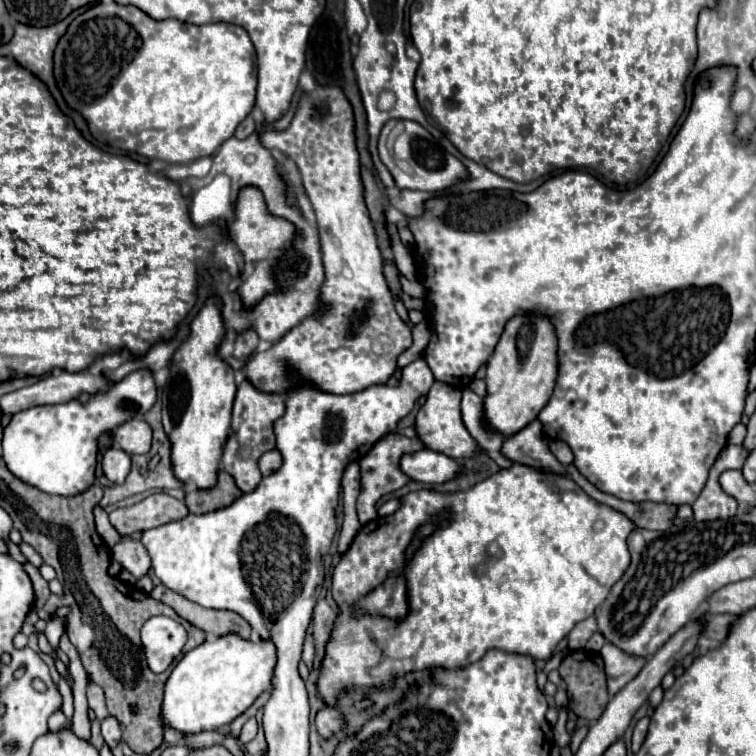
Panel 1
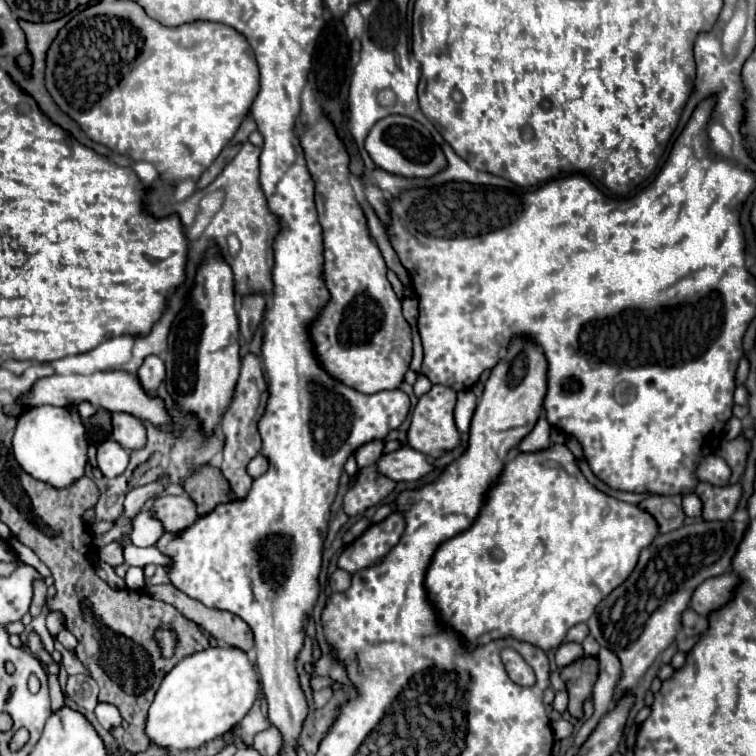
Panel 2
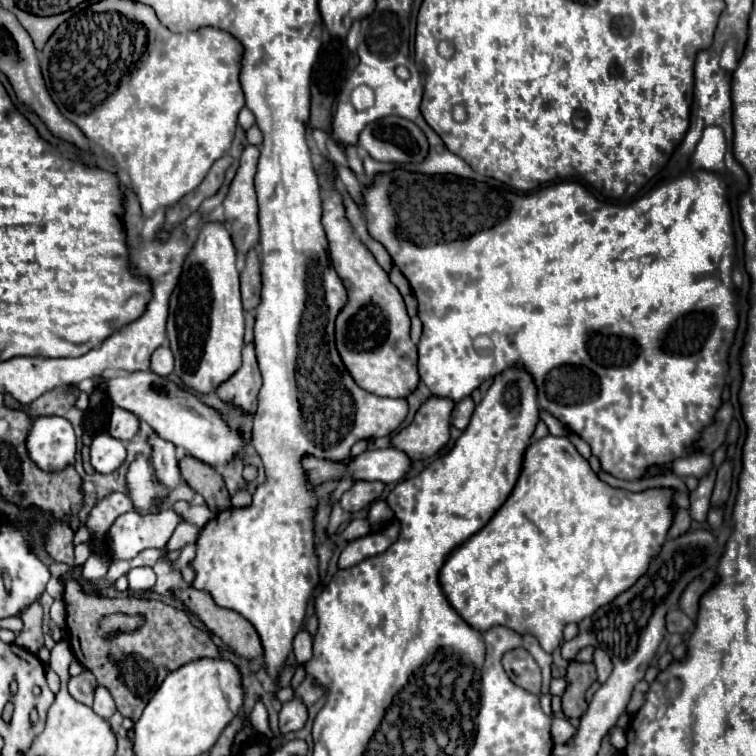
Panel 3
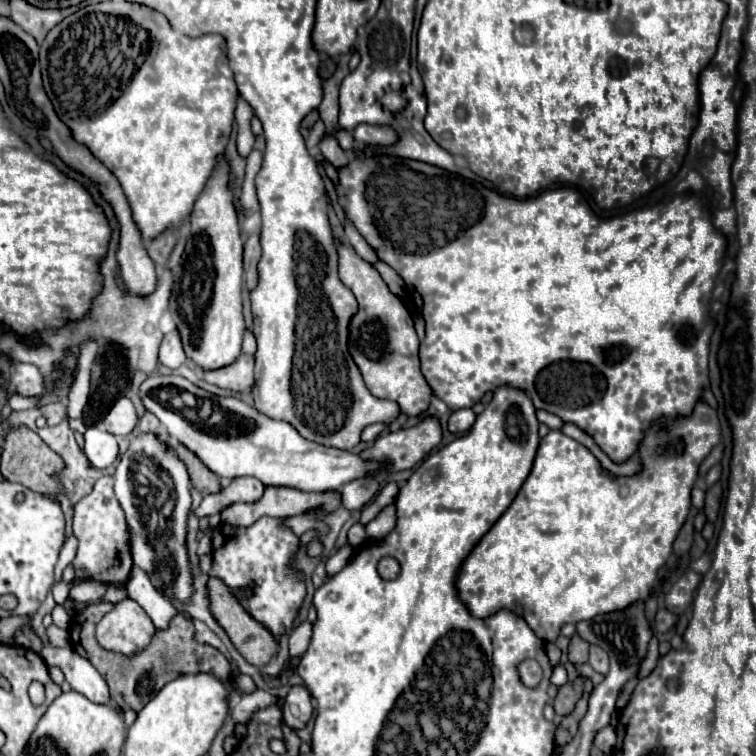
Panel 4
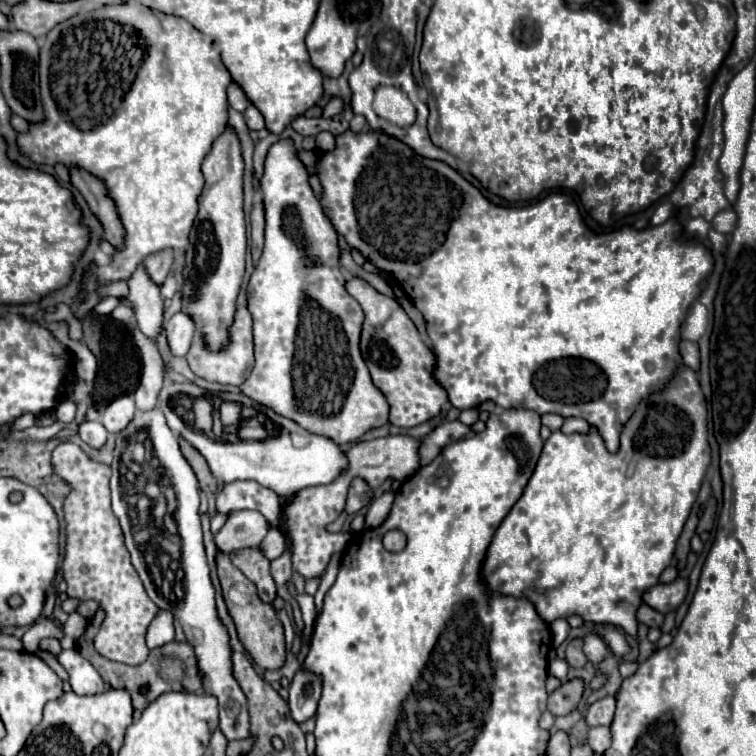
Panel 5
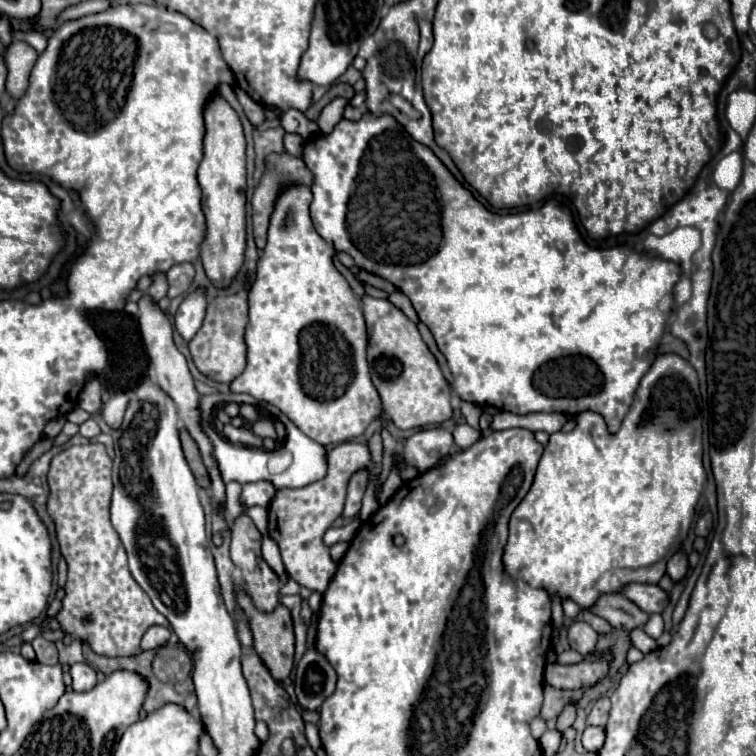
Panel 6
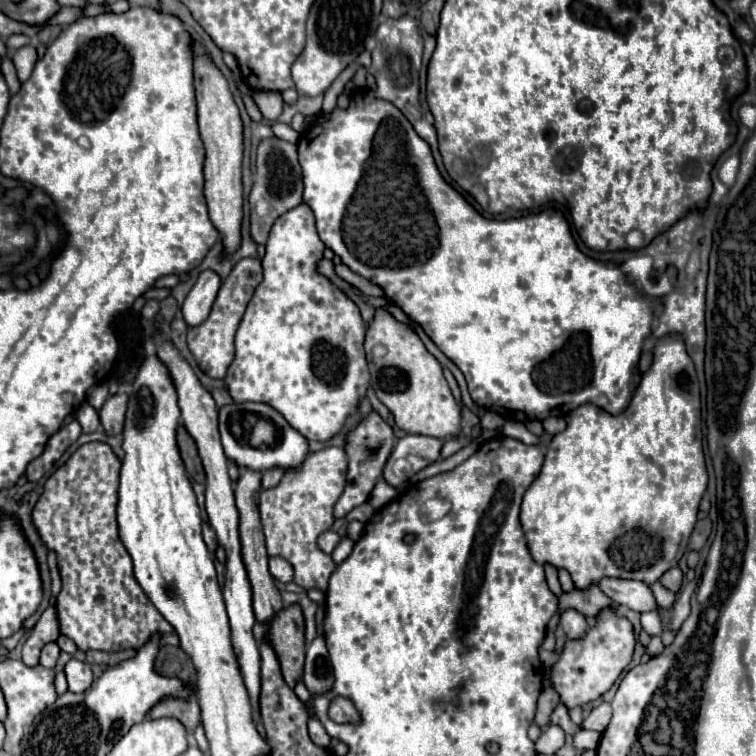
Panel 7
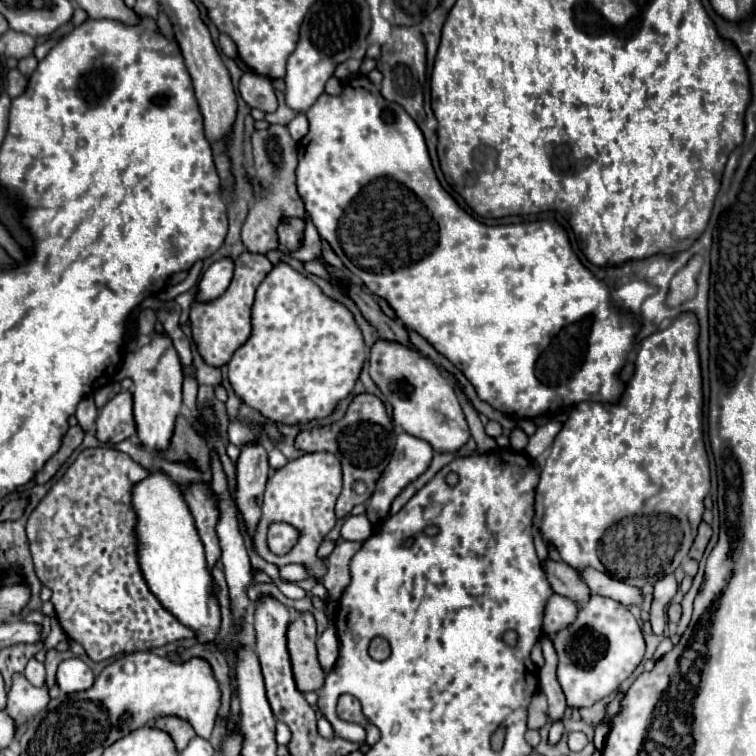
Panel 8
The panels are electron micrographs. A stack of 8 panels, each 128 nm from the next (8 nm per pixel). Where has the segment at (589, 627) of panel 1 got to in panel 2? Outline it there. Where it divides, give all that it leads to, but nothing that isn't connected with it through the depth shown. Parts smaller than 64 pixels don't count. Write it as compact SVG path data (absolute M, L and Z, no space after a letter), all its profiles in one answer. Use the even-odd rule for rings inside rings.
M576 624L574 628L568 630L564 642L582 642L588 636L588 626L586 624Z

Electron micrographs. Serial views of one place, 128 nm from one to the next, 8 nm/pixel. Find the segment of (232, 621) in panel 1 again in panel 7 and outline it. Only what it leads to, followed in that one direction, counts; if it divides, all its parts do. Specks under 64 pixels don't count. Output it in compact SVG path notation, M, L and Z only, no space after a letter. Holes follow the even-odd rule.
M292 604L288 610L284 608L274 616L270 626L256 622L253 626L253 635L258 642L268 636L272 642L282 674L290 688L294 688L304 676L304 652L306 652L306 626L304 614L298 604Z

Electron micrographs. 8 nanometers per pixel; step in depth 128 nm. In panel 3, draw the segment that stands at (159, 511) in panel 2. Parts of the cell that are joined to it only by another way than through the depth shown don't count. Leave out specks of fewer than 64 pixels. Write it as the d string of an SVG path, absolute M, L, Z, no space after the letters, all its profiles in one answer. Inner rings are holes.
M176 502L174 504L174 510L186 520L186 522L192 522L192 524L196 524L196 526L204 526L204 524L208 524L208 520L212 520L216 514L208 508L208 506L204 506L204 504L186 504L186 502Z

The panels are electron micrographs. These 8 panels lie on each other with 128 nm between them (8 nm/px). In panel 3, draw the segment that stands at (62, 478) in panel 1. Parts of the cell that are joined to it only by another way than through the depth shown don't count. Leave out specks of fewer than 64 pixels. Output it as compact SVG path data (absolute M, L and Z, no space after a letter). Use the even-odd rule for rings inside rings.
M160 346L154 354L152 354L152 372L156 372L158 376L168 376L174 370L174 356L172 350L168 346ZM34 418L26 440L26 448L36 466L48 472L58 472L74 462L74 430L66 418Z

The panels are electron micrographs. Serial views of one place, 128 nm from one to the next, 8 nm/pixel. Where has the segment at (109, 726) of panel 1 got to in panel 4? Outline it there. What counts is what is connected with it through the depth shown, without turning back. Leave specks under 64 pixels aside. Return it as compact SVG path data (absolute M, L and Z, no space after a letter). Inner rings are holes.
M48 644L42 648L40 656L48 666L58 666L64 672L66 682L70 682L70 686L74 686L76 692L84 694L86 698L98 704L110 702L108 686L100 672L72 648L56 648Z

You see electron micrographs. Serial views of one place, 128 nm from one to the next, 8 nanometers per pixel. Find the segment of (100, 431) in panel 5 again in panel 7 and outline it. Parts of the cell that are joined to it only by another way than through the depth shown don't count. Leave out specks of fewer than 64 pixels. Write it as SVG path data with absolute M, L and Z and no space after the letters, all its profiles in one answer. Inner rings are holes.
M84 402L78 412L76 412L76 420L80 422L82 430L88 434L88 432L94 432L98 426L100 426L100 420L98 420L98 412L88 404Z

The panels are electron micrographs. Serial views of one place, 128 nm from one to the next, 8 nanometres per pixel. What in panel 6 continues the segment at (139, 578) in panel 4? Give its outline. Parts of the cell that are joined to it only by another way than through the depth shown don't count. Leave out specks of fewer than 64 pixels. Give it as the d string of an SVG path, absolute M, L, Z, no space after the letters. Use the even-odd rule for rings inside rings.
M160 626L148 628L142 638L142 650L154 650L156 647L160 647Z

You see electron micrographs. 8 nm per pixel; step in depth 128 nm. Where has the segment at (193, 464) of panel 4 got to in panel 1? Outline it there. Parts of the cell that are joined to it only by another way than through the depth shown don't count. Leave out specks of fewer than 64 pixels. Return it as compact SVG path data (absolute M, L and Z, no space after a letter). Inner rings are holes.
M218 470L216 486L208 490L200 490L200 488L190 490L186 494L186 506L190 514L204 514L232 504L238 496L242 496L242 492L238 490L232 476L228 476L224 470Z

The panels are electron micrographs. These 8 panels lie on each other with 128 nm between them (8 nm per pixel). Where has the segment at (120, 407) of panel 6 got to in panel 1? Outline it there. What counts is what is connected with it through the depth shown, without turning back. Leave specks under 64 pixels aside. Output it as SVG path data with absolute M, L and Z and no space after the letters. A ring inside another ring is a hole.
M132 418L132 420L126 420L124 424L120 424L120 428L114 428L112 438L114 438L114 444L118 448L122 448L124 452L144 454L150 450L152 428L148 428L148 424L144 424L144 420Z

